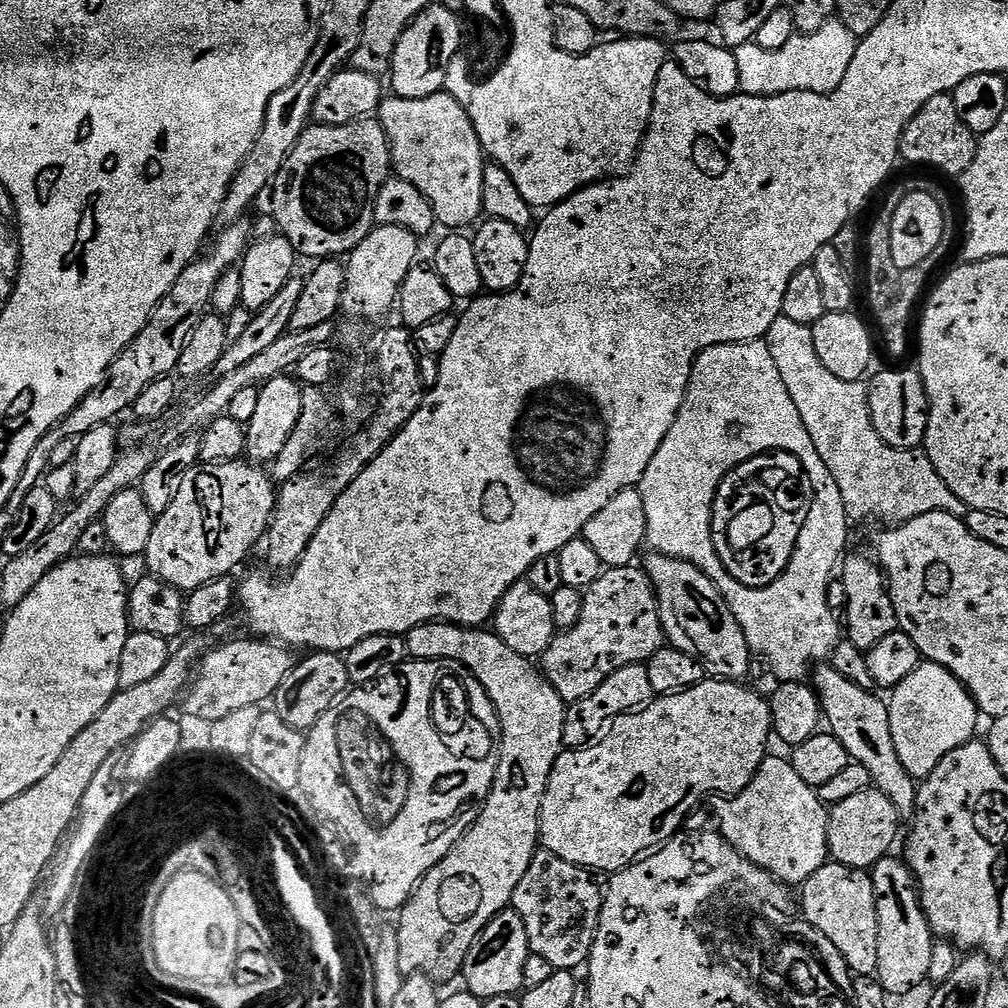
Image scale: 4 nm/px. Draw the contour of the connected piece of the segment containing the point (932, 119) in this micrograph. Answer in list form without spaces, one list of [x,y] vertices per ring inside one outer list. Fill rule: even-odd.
[[[951,95],[935,96],[918,110],[918,114],[909,120],[904,128],[904,136],[900,139],[900,156],[912,164],[925,164],[928,168],[937,168],[948,176],[963,177],[964,171],[974,162],[977,133],[971,132],[962,122],[958,114],[958,106],[954,106]]]

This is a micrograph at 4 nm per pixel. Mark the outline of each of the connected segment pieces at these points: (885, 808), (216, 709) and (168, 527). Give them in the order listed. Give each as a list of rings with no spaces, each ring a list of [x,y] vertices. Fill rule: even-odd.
[[[875,786],[862,790],[862,794],[853,794],[842,802],[831,805],[828,814],[828,855],[842,866],[870,870],[882,857],[893,851],[892,843],[900,832],[902,817]]]
[[[271,638],[251,639],[232,640],[213,652],[205,651],[199,657],[194,679],[182,697],[186,715],[209,726],[236,710],[260,706],[264,704],[263,700],[271,701],[275,697],[278,686],[282,686],[282,678],[294,670],[297,653]]]
[[[247,459],[228,460],[224,464],[205,464],[197,462],[193,468],[186,470],[186,478],[182,478],[182,487],[178,489],[178,494],[174,494],[174,502],[170,502],[170,506],[166,506],[166,510],[162,515],[156,517],[156,525],[150,534],[150,546],[146,546],[142,560],[148,563],[147,571],[151,575],[157,576],[160,580],[165,580],[170,586],[180,589],[181,592],[189,594],[196,588],[208,583],[211,580],[220,582],[227,572],[232,572],[248,555],[252,552],[252,547],[256,543],[265,539],[268,523],[272,521],[272,511],[276,508],[277,485],[272,485],[272,480],[267,476],[263,467],[257,466]]]

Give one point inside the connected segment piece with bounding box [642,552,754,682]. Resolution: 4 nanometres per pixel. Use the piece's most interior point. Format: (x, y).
(697, 620)

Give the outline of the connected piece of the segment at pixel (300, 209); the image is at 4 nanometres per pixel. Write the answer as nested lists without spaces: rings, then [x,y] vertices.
[[[365,118],[342,126],[313,123],[304,129],[270,185],[270,213],[276,220],[279,235],[294,246],[297,257],[309,256],[312,262],[347,257],[372,233],[376,224],[376,199],[392,171],[392,147],[379,119]]]

